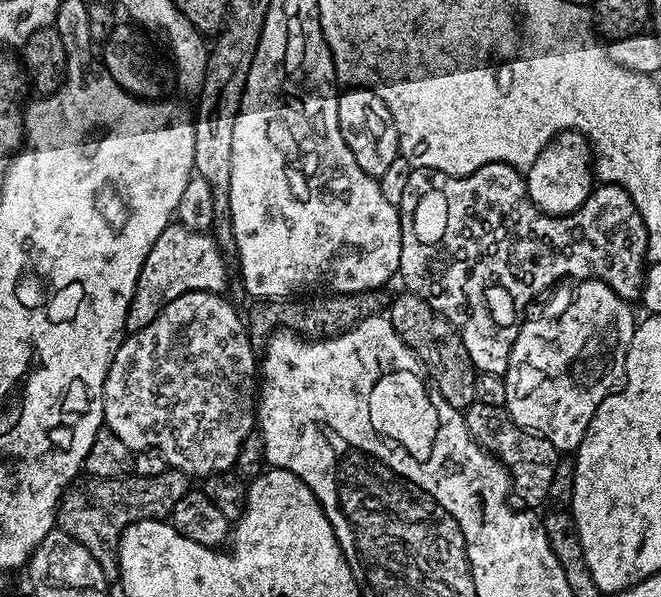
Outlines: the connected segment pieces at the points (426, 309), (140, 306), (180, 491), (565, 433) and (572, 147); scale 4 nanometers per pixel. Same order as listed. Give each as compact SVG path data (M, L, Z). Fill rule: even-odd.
M407 290L401 292L401 296L394 297L392 305L386 308L388 321L392 323L395 332L404 339L408 349L416 355L435 391L440 392L442 398L450 402L450 406L458 410L467 410L471 404L476 403L474 382L477 370L472 364L462 338L446 317L434 311L430 302L426 302L413 292Z
M173 222L158 234L158 242L146 254L142 274L138 274L138 286L128 307L125 329L129 333L141 332L174 298L187 292L223 293L228 284L228 268L224 265L225 253L216 245L216 237L202 232L192 232L185 224Z
M169 467L167 472L155 478L142 478L135 474L120 477L119 480L85 479L65 488L60 504L56 507L56 523L59 531L70 534L102 566L105 576L112 578L119 573L120 535L124 527L143 520L167 521L171 517L178 498L182 498L190 490L190 477L187 472Z
M577 280L575 282L561 283L544 302L544 309L537 316L529 315L524 323L521 324L518 338L510 350L510 362L503 374L504 385L506 386L506 402L504 403L504 408L507 411L508 417L519 428L526 428L529 432L535 432L537 436L546 438L555 446L556 451L561 454L572 454L575 453L576 447L582 442L582 438L586 434L586 430L590 426L590 422L594 418L598 406L602 406L602 402L608 396L612 395L613 392L617 391L624 383L626 354L630 350L630 342L634 338L634 330L638 323L638 316L632 313L633 305L629 301L622 299L614 289L606 286L600 280Z
M557 132L551 142L526 169L528 196L534 206L551 216L568 216L592 192L594 187L594 157L588 138L581 132Z

